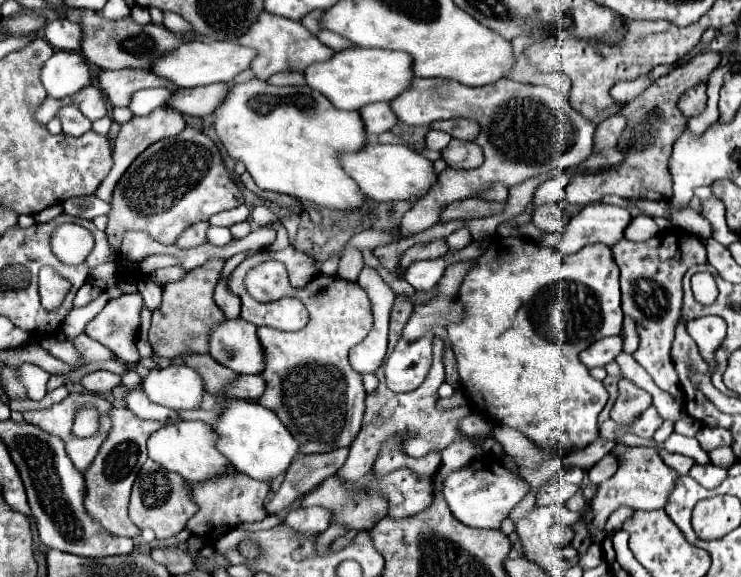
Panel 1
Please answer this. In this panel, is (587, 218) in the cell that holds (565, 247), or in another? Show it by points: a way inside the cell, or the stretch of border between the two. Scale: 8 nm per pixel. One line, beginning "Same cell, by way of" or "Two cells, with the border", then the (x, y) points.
Same cell, by way of (577, 230)

